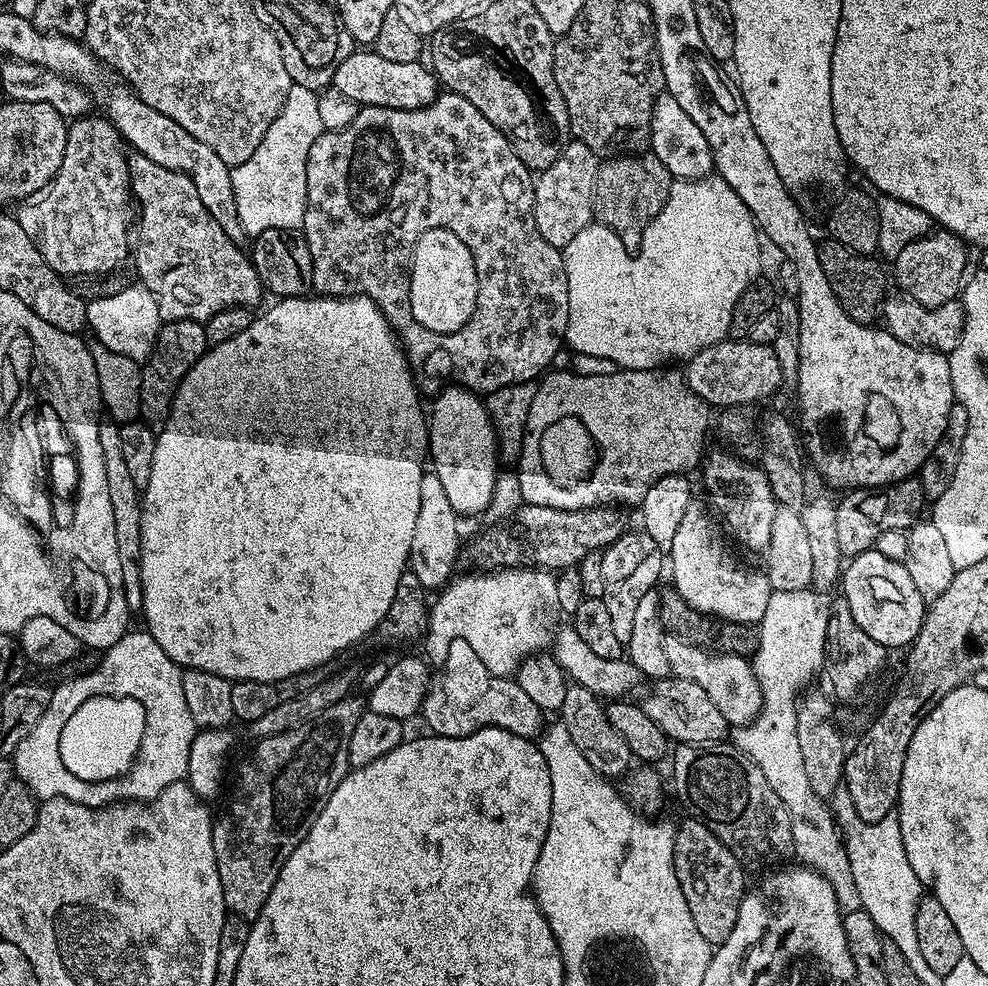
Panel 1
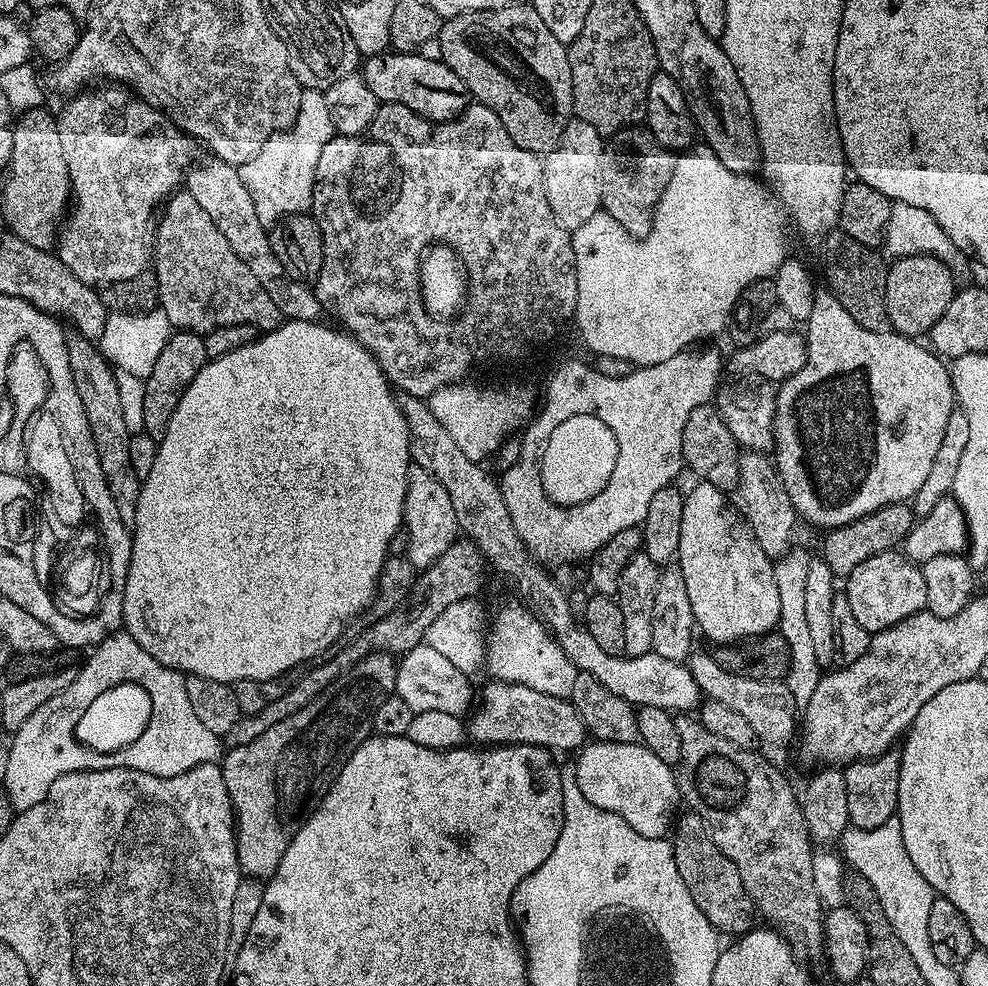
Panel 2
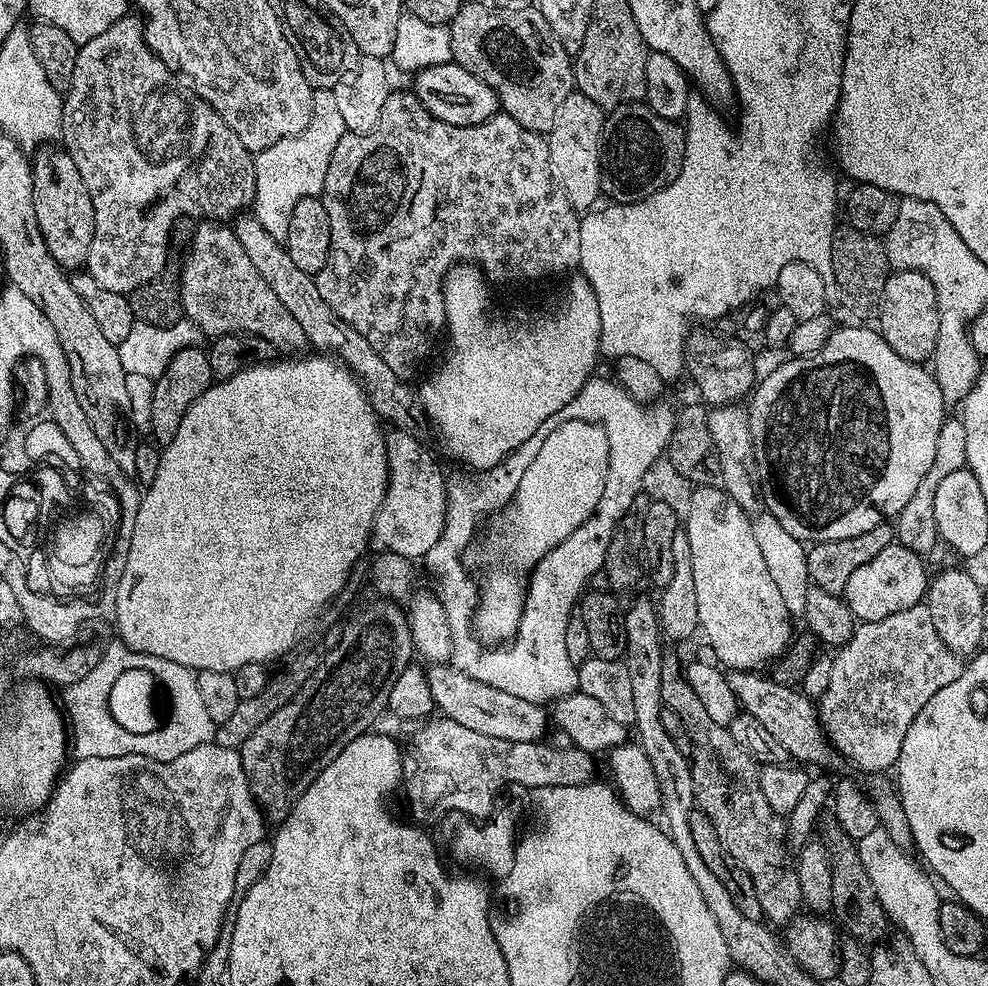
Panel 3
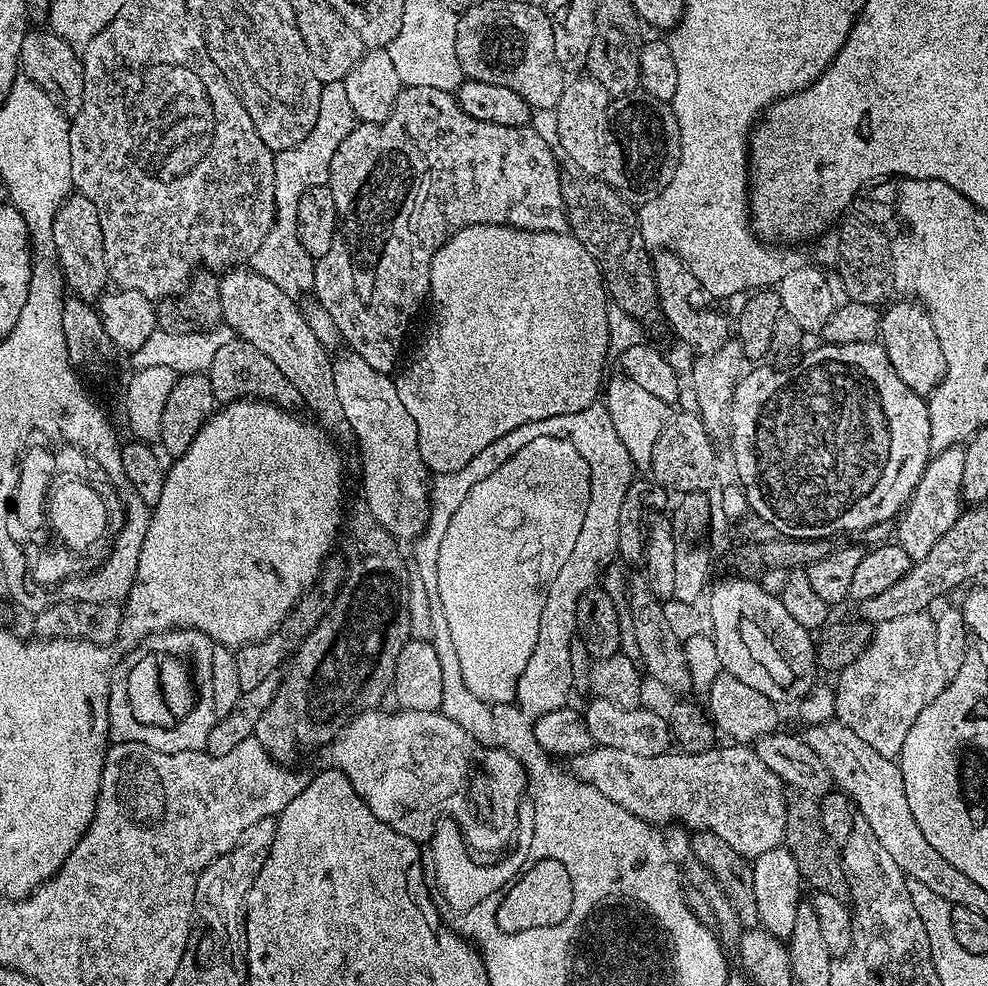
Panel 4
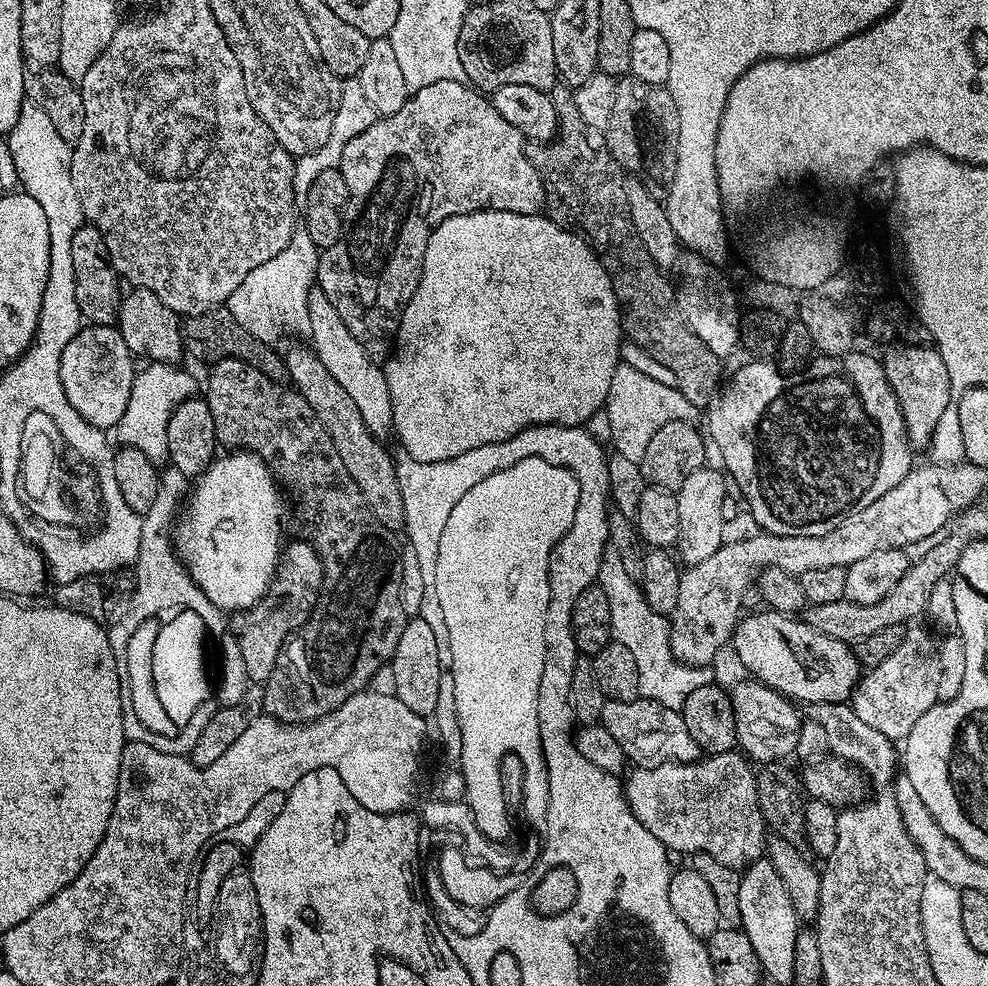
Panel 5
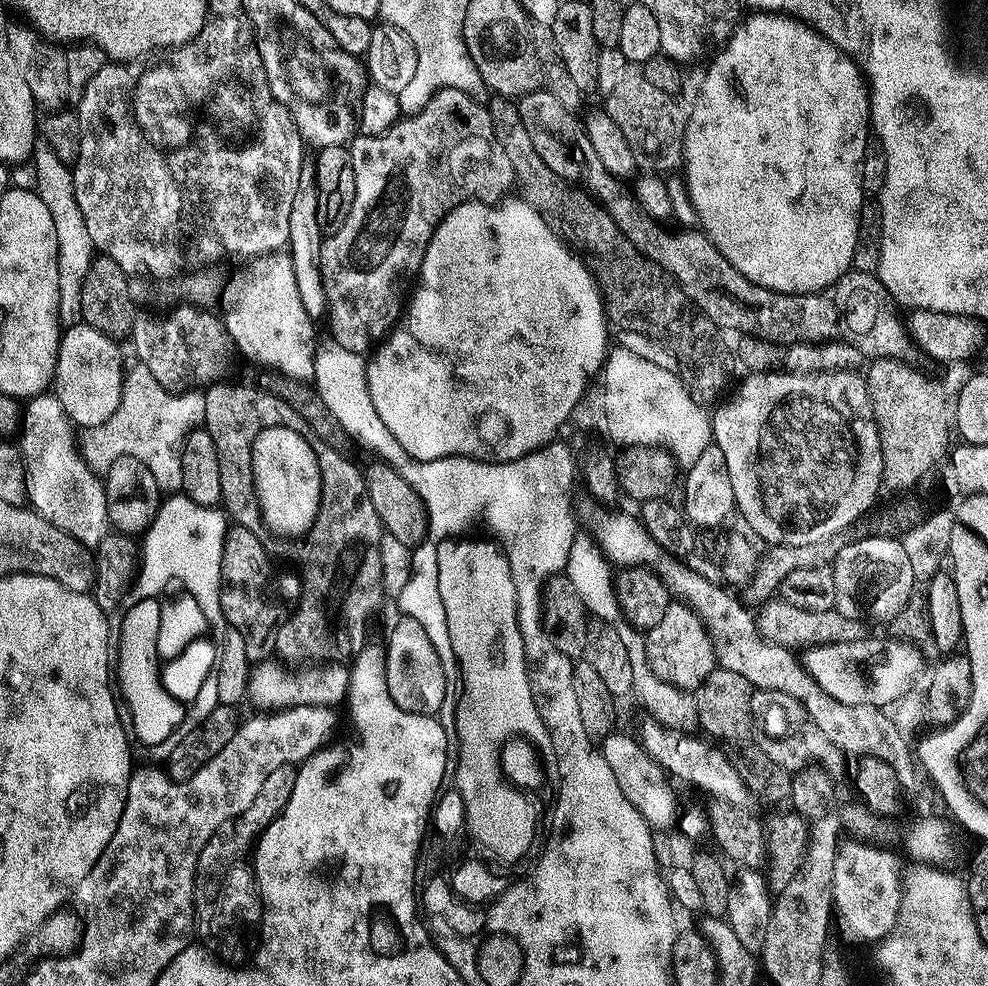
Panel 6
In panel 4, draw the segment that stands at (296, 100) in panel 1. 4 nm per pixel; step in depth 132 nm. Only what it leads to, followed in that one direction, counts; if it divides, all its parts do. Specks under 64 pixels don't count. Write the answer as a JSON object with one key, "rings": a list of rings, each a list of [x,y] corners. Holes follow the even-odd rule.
{"rings":[[[343,80],[323,85],[320,90],[320,103],[327,106],[314,126],[314,130],[298,146],[290,146],[286,150],[275,153],[274,162],[274,198],[276,199],[276,221],[266,234],[266,242],[252,255],[250,267],[253,272],[262,274],[262,278],[270,278],[274,286],[281,288],[287,296],[300,298],[303,292],[313,291],[312,283],[316,266],[310,254],[298,242],[298,198],[319,184],[328,183],[330,162],[334,158],[334,150],[348,137],[357,123],[352,107],[347,103],[346,86]]]}

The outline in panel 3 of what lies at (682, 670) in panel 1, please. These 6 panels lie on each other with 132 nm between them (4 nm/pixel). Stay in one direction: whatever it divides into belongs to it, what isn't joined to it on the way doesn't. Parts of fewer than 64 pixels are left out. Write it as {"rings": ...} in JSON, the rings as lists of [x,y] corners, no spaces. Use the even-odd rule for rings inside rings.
{"rings":[[[755,671],[727,673],[730,690],[734,690],[736,701],[741,709],[749,712],[758,722],[762,722],[771,736],[788,752],[789,757],[796,762],[809,760],[812,764],[824,764],[830,753],[830,741],[824,734],[824,725],[820,723],[818,708],[803,691],[788,688],[784,684],[774,682],[767,675]]]}

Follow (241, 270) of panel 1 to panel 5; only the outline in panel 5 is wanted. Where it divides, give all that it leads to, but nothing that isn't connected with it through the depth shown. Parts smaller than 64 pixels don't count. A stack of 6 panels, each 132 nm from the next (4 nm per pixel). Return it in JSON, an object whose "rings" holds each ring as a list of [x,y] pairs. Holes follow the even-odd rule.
{"rings":[[[311,347],[292,348],[283,353],[282,359],[288,368],[291,385],[302,394],[302,398],[306,398],[306,402],[310,402],[310,410],[314,410],[318,422],[326,426],[326,434],[330,434],[330,442],[334,442],[350,478],[354,478],[358,490],[362,490],[364,505],[370,514],[374,514],[389,532],[403,533],[406,510],[402,506],[402,490],[398,486],[393,453],[388,453],[366,422],[362,422],[362,414],[358,406],[354,406],[350,394],[338,386],[337,380],[331,376],[330,370],[326,370],[326,366],[322,366]]]}

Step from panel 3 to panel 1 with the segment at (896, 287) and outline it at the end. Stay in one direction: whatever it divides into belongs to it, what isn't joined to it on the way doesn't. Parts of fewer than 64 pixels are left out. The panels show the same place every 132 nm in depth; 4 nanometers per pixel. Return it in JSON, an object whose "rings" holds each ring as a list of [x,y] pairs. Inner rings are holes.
{"rings":[[[933,230],[910,242],[910,246],[906,246],[906,250],[902,250],[902,254],[894,258],[896,280],[900,283],[899,291],[927,308],[942,306],[957,299],[966,280],[964,267],[968,264],[967,251],[969,249],[960,237],[943,230]]]}

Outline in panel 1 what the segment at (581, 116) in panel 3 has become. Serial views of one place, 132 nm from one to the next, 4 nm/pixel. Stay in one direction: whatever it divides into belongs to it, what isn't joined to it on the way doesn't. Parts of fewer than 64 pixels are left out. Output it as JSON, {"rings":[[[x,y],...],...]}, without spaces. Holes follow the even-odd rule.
{"rings":[[[572,138],[565,144],[562,154],[558,154],[558,158],[553,164],[543,169],[535,177],[534,222],[538,226],[538,234],[542,234],[542,238],[546,238],[546,242],[550,242],[554,247],[562,250],[570,242],[570,238],[574,238],[574,234],[578,234],[578,230],[593,223],[592,200],[596,196],[596,175],[600,166],[601,161],[596,153],[590,150],[590,146],[586,146],[581,140]]]}

